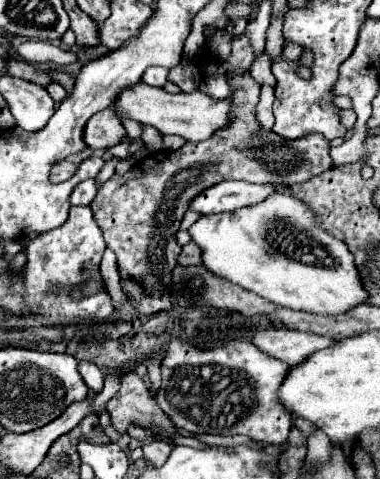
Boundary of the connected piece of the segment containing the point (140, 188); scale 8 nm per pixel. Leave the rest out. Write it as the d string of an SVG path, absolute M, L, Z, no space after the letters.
M244 72L242 76L238 74L226 74L228 84L232 88L230 98L230 122L224 128L218 128L208 140L202 140L198 144L186 142L180 150L162 150L148 154L146 158L138 160L130 172L124 176L114 174L108 182L102 184L102 190L98 192L98 198L94 198L94 220L98 222L100 230L104 232L106 244L114 250L118 256L118 266L120 272L128 278L134 276L136 282L140 282L146 292L150 294L148 298L142 298L140 302L132 302L132 306L138 308L142 316L150 316L160 310L168 310L172 306L172 296L170 296L170 282L172 282L172 270L176 266L176 258L182 250L176 242L176 232L180 228L182 216L188 210L190 198L198 196L204 188L210 188L222 180L244 180L252 184L284 184L284 186L294 186L300 182L306 182L324 170L332 168L330 162L330 142L322 134L306 134L298 140L288 140L274 130L266 130L260 126L256 118L256 104L260 100L260 84L250 76L250 72Z

